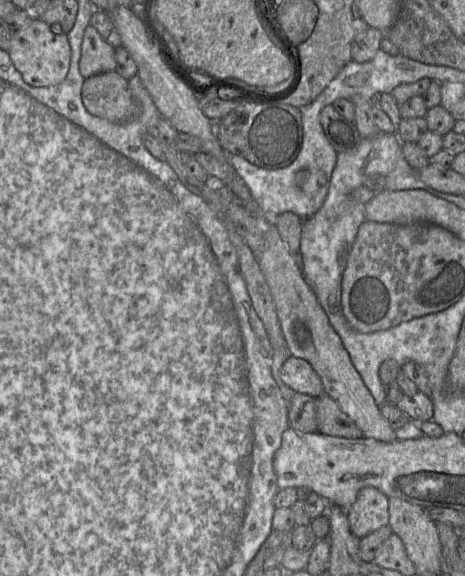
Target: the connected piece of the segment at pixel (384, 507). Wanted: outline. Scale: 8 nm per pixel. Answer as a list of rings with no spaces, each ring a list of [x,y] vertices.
[[[374,487],[362,488],[351,507],[346,511],[351,532],[358,539],[389,523],[388,498]]]

